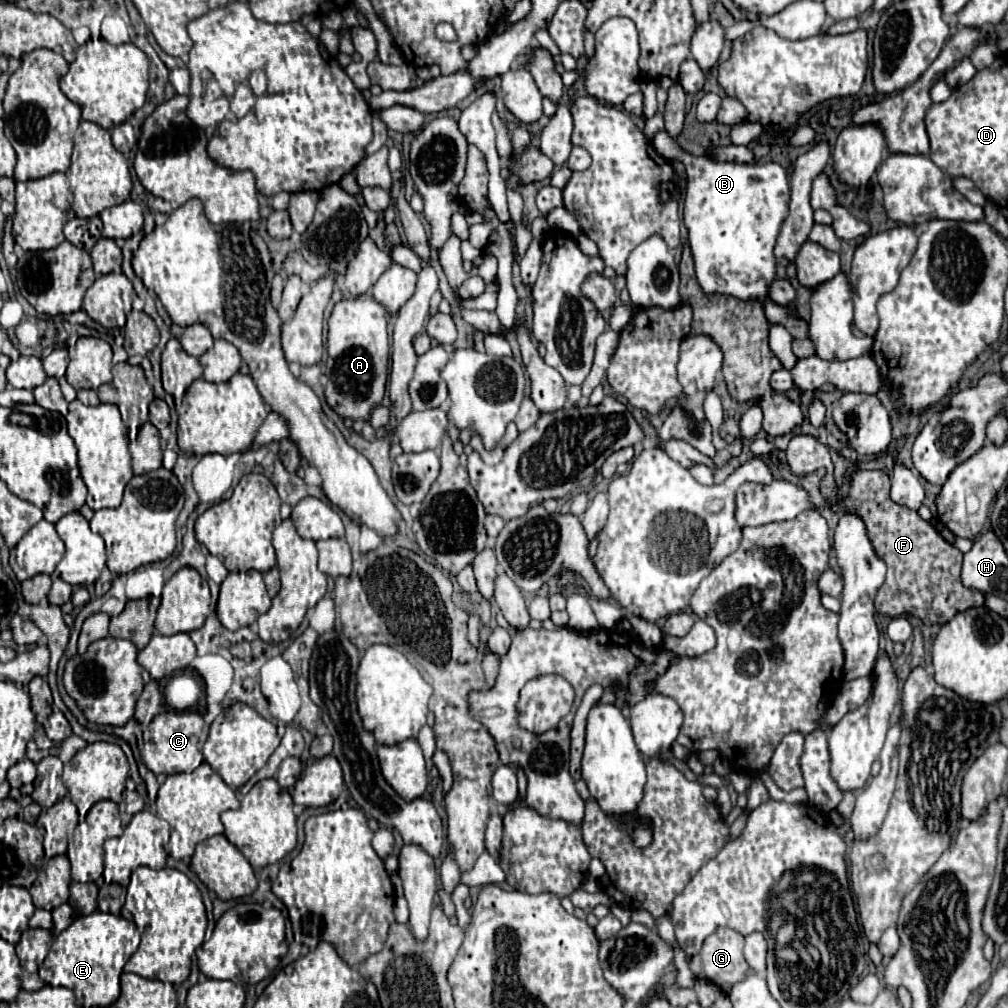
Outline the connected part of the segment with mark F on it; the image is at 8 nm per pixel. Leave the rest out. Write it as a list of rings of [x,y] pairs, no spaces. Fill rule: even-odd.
[[[855,469],[849,477],[847,495],[839,503],[835,501],[831,509],[861,517],[877,557],[887,565],[887,579],[875,597],[875,609],[881,615],[901,617],[905,613],[921,619],[925,625],[945,625],[955,613],[985,603],[983,593],[971,591],[961,583],[959,573],[963,553],[947,543],[929,521],[919,517],[917,511],[889,499],[889,477],[883,471]]]

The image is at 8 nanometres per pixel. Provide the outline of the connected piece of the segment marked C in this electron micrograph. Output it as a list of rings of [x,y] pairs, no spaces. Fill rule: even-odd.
[[[163,711],[149,723],[147,737],[143,747],[143,761],[155,775],[165,773],[191,773],[203,763],[203,743],[209,735],[209,725],[203,721],[203,717],[195,711]]]

